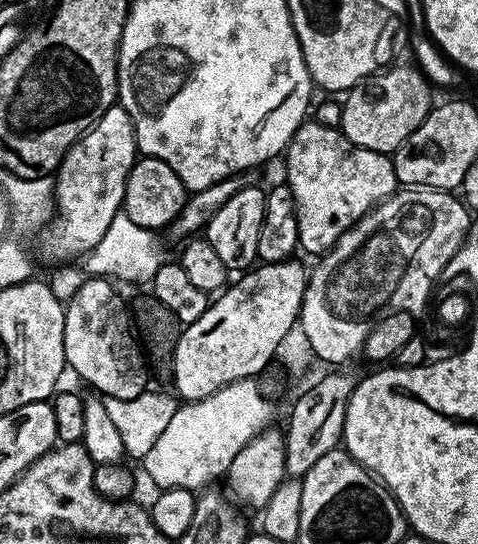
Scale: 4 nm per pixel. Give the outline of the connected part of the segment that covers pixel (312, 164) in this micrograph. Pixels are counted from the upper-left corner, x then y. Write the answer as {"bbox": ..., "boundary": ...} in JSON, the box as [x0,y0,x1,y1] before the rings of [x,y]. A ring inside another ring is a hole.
{"bbox":[283,120,398,256],"boundary":[[[315,120],[300,125],[283,162],[288,169],[286,185],[292,189],[296,205],[299,249],[315,256],[327,254],[355,222],[398,190],[389,155],[362,148],[350,141],[343,130]]]}

